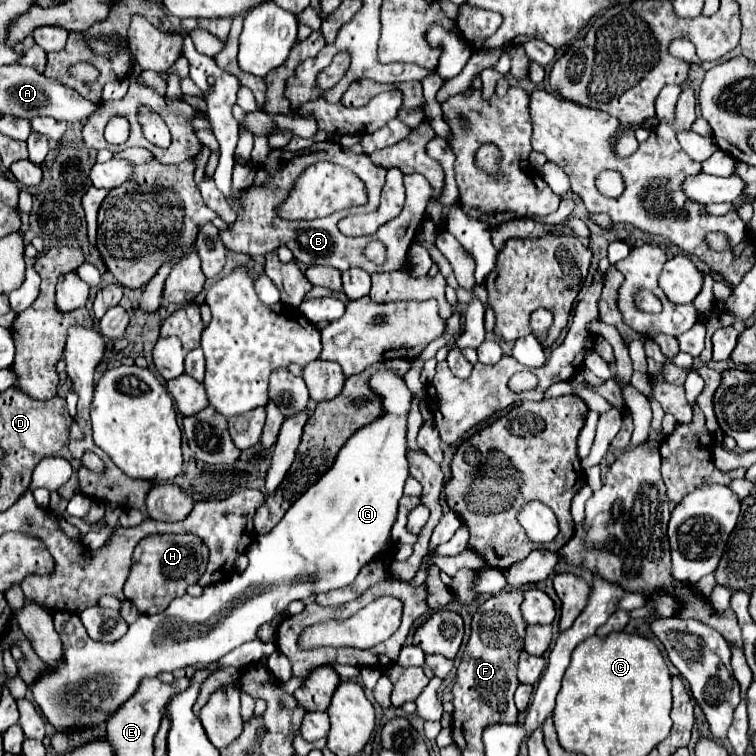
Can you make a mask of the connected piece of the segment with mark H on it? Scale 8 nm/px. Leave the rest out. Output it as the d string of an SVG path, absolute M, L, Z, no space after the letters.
M154 533L150 537L144 537L134 549L132 569L124 585L124 595L144 615L162 613L170 605L172 599L186 595L186 589L198 583L198 579L202 577L206 569L206 563L208 563L208 549L198 535L194 533L184 533L184 535Z

